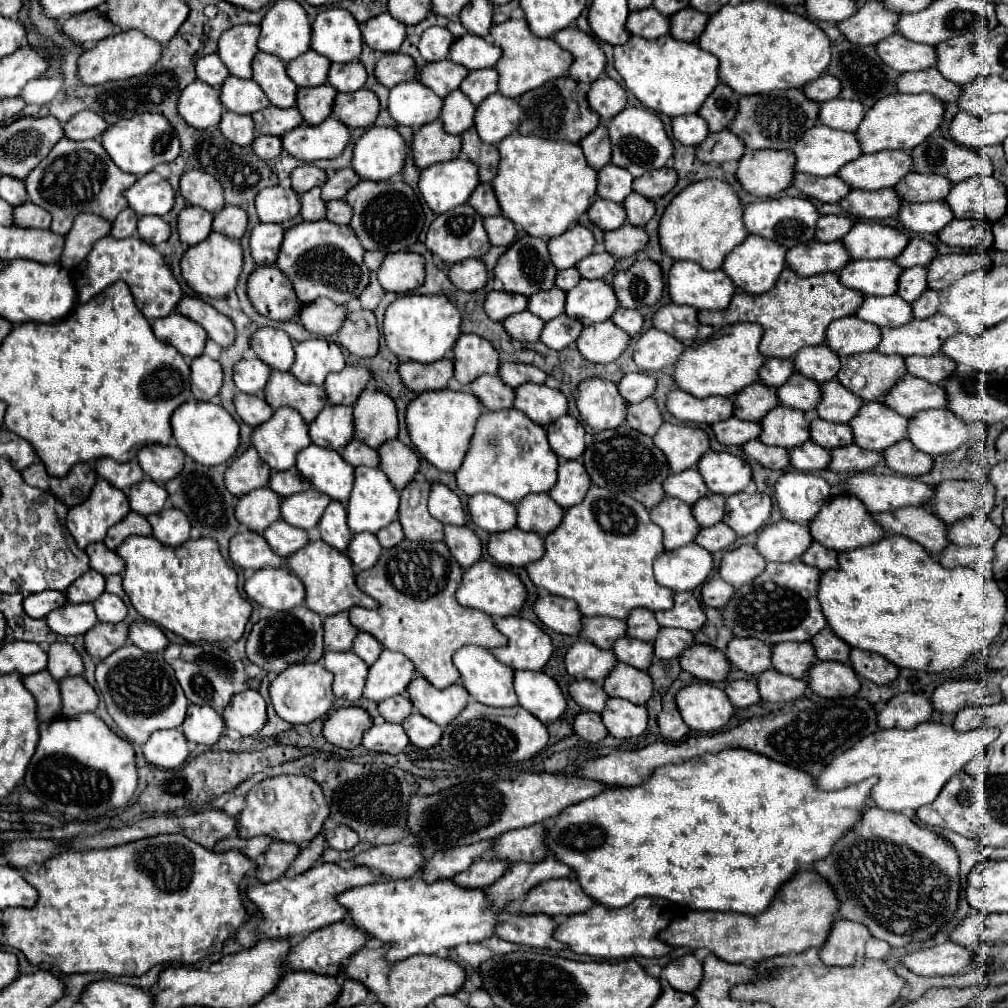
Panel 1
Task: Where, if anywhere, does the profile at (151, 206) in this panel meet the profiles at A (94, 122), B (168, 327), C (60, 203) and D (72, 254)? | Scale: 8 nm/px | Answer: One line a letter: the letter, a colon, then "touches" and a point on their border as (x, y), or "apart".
A: apart
B: apart
C: touches (126, 189)
D: apart

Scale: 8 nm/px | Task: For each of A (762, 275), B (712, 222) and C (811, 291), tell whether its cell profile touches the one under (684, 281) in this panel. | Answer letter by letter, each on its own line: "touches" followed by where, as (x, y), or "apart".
A: touches (729, 278)
B: touches (697, 264)
C: touches (721, 309)

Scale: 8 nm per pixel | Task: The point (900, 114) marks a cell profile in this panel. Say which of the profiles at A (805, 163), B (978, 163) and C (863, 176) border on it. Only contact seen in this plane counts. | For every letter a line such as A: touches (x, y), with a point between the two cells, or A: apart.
A: touches (858, 142)
B: touches (924, 140)
C: touches (886, 149)

